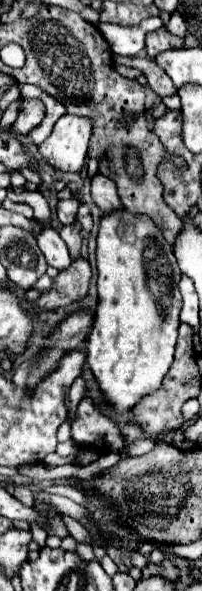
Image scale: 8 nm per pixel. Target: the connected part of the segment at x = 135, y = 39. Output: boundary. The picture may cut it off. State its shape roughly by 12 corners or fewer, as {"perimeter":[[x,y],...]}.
{"perimeter":[[160,17],[124,27],[98,23],[110,49],[134,57],[144,49],[148,31],[162,27]]}

